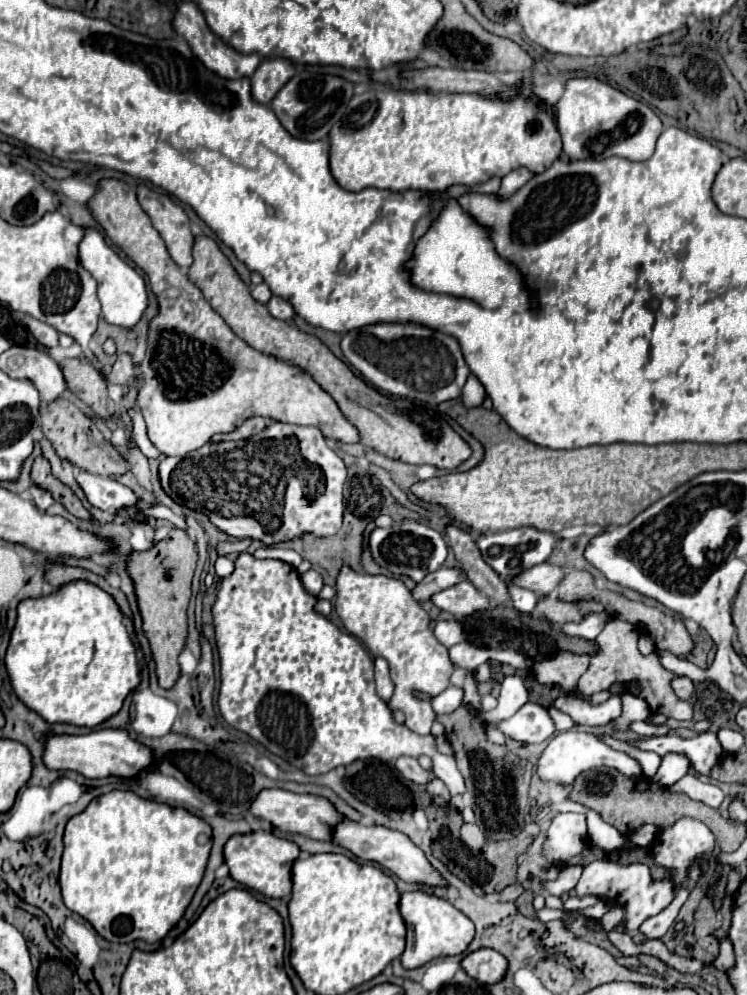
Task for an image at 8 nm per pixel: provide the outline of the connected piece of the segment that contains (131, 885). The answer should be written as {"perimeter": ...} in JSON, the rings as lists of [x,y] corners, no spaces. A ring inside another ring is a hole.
{"perimeter":[[[111,791],[111,793],[105,793],[97,799],[93,799],[87,809],[79,815],[75,815],[73,819],[69,819],[67,827],[65,827],[65,837],[63,837],[63,843],[65,843],[65,851],[63,851],[63,859],[61,859],[61,875],[59,875],[59,885],[61,885],[61,893],[63,893],[63,901],[65,905],[81,915],[83,919],[87,919],[93,929],[107,941],[111,943],[133,943],[137,939],[143,939],[147,943],[155,943],[159,939],[163,939],[177,923],[179,919],[183,917],[187,905],[191,903],[201,879],[203,879],[203,873],[205,873],[205,867],[207,867],[207,859],[209,859],[209,853],[211,853],[211,827],[209,823],[205,823],[201,817],[197,815],[191,815],[189,811],[181,809],[181,807],[171,807],[167,803],[157,803],[157,801],[151,801],[151,799],[143,799],[139,795],[135,795],[133,791]]]}

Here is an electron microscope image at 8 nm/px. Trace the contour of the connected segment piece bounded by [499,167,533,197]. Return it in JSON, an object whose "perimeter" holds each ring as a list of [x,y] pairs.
{"perimeter":[[[519,167],[515,171],[511,171],[509,175],[503,177],[503,183],[501,183],[501,189],[499,189],[499,195],[501,197],[509,197],[513,195],[513,191],[517,191],[519,187],[523,187],[529,179],[531,179],[531,171],[525,169],[525,167]]]}

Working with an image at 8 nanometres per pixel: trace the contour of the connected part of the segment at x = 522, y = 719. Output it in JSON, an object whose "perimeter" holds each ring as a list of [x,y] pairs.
{"perimeter":[[[525,703],[511,719],[499,721],[495,727],[507,737],[527,743],[541,743],[555,733],[549,711],[537,703]]]}

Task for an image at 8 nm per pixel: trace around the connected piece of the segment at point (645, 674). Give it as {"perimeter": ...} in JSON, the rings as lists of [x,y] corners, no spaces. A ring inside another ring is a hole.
{"perimeter":[[[611,619],[605,625],[605,629],[599,633],[599,637],[595,639],[597,645],[599,645],[599,651],[591,659],[591,665],[585,671],[585,675],[579,679],[579,687],[577,687],[579,695],[589,699],[593,693],[605,691],[613,683],[621,683],[623,687],[637,685],[639,687],[637,697],[645,699],[653,713],[661,713],[661,715],[677,719],[677,721],[691,721],[693,719],[693,705],[689,701],[679,699],[671,689],[671,681],[677,675],[661,665],[661,659],[659,659],[657,651],[653,651],[651,655],[641,655],[639,649],[637,649],[639,637],[641,637],[641,629],[637,625],[627,623],[627,621]]]}

